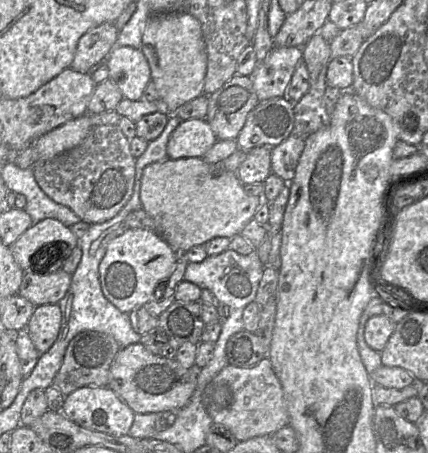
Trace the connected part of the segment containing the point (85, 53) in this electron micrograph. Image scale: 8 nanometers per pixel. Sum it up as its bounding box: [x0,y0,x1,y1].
[71,22,119,73]

